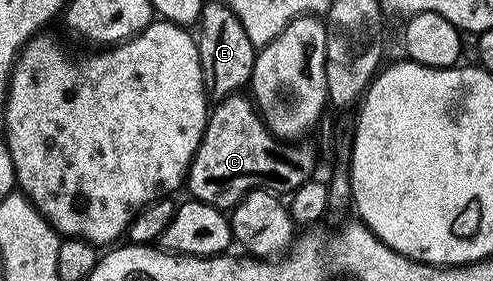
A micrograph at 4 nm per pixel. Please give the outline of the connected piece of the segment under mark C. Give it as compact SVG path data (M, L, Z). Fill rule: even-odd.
M246 94L220 99L210 108L207 127L199 142L185 180L190 198L220 209L236 207L248 191L266 189L294 193L315 171L315 151L280 141L263 124L255 104Z

